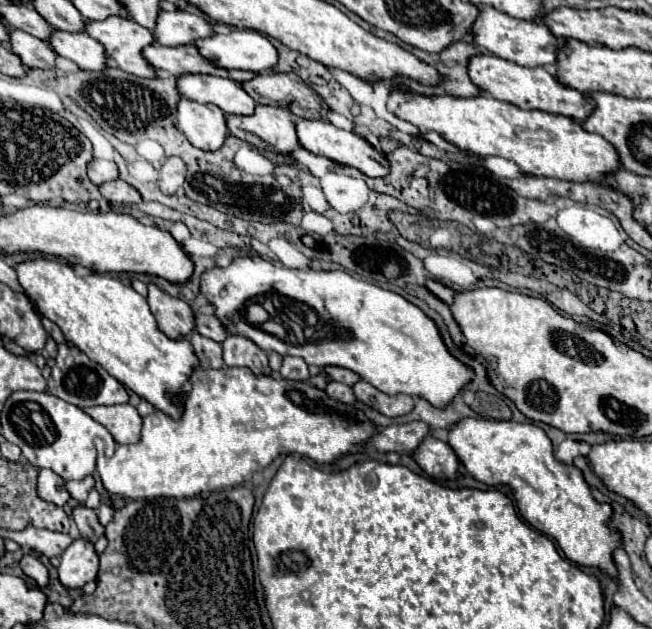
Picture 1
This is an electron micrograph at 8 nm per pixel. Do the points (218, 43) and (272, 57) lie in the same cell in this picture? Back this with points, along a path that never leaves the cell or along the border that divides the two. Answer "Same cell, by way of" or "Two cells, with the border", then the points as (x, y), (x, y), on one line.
Same cell, by way of (261, 54)

